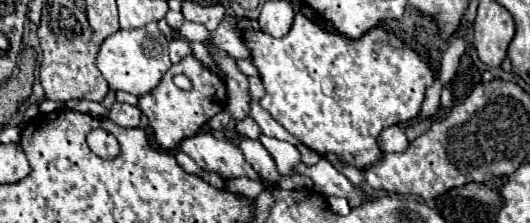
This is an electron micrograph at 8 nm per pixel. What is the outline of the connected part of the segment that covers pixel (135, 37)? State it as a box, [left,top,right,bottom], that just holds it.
[96,23,172,97]

